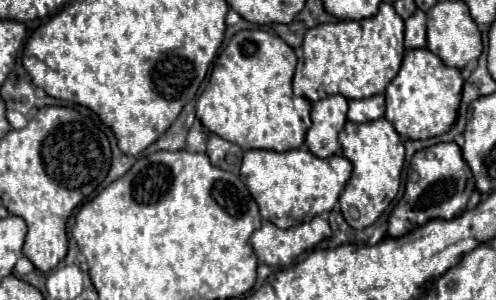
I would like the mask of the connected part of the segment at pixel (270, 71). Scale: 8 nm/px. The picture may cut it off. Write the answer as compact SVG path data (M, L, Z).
M264 30L234 34L214 62L210 82L196 104L196 118L206 130L240 144L244 150L266 148L286 152L300 148L310 128L312 104L302 96L294 96L294 68L296 54L280 36Z

